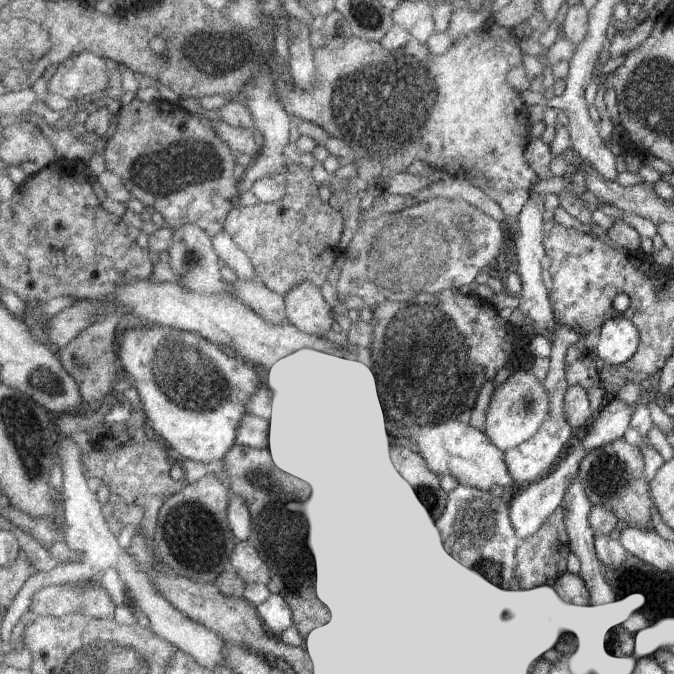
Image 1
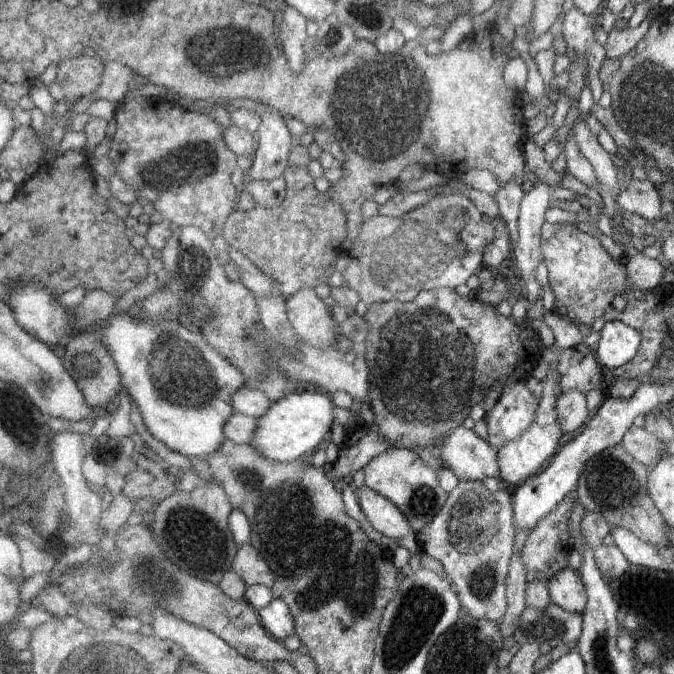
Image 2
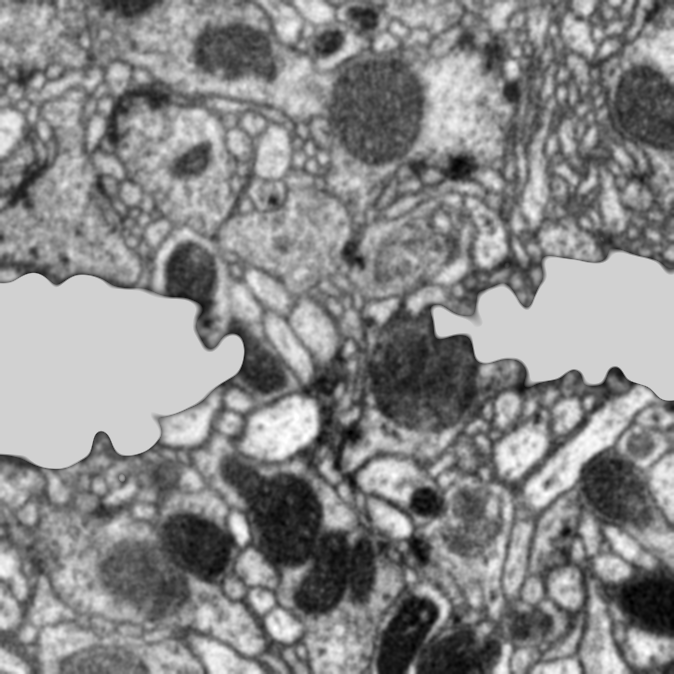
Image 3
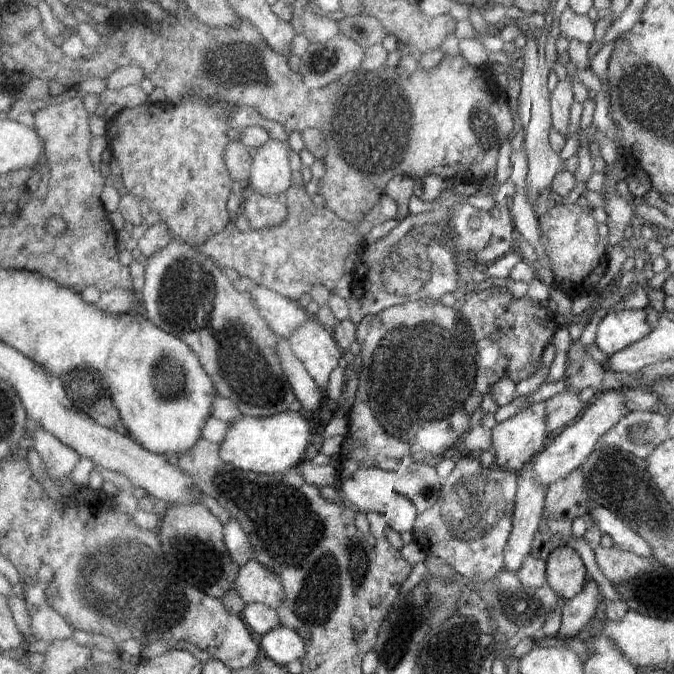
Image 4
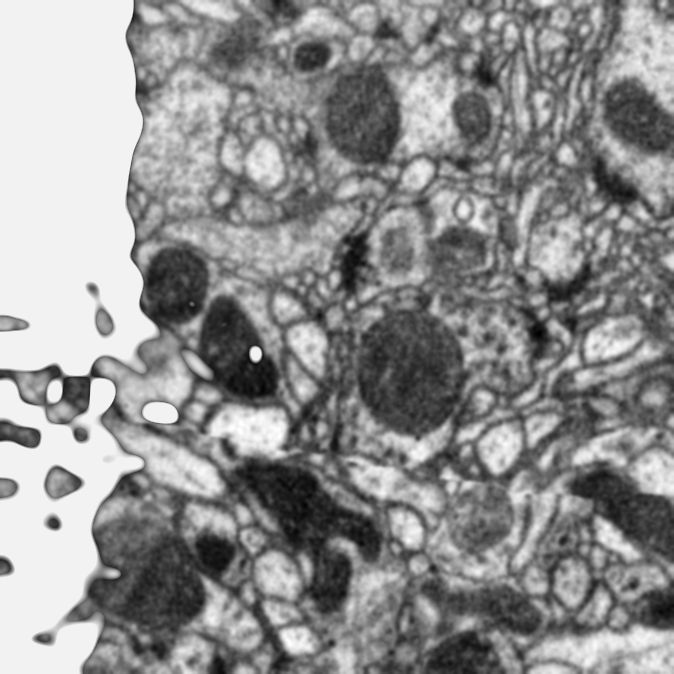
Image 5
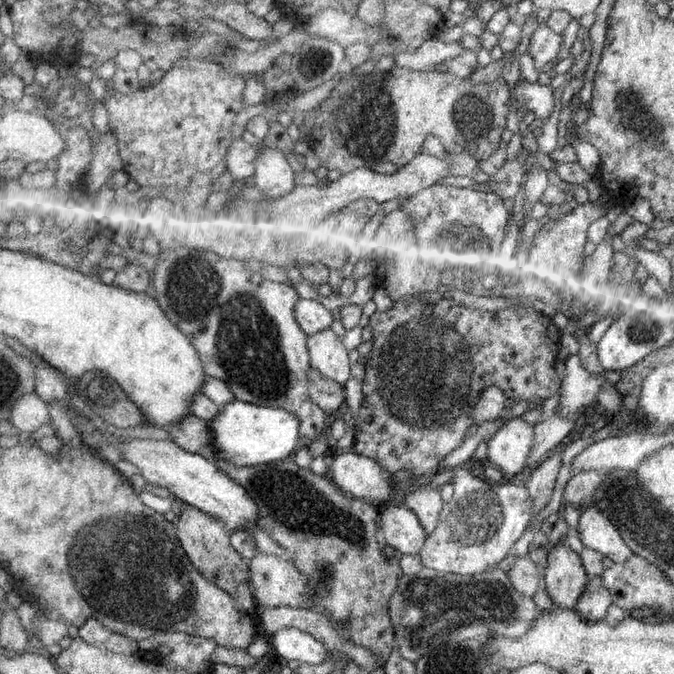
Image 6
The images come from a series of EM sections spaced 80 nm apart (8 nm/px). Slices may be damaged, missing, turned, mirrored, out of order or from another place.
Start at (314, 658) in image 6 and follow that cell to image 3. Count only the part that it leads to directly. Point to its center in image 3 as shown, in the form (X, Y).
(281, 626)

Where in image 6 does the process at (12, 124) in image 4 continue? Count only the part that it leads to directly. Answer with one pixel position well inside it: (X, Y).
(26, 136)

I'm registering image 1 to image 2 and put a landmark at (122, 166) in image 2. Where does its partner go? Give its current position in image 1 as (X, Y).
(122, 166)

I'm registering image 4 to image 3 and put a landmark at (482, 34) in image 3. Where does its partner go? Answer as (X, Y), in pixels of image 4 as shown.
(479, 46)

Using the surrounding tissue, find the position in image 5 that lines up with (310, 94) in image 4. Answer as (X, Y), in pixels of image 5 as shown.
(302, 81)

